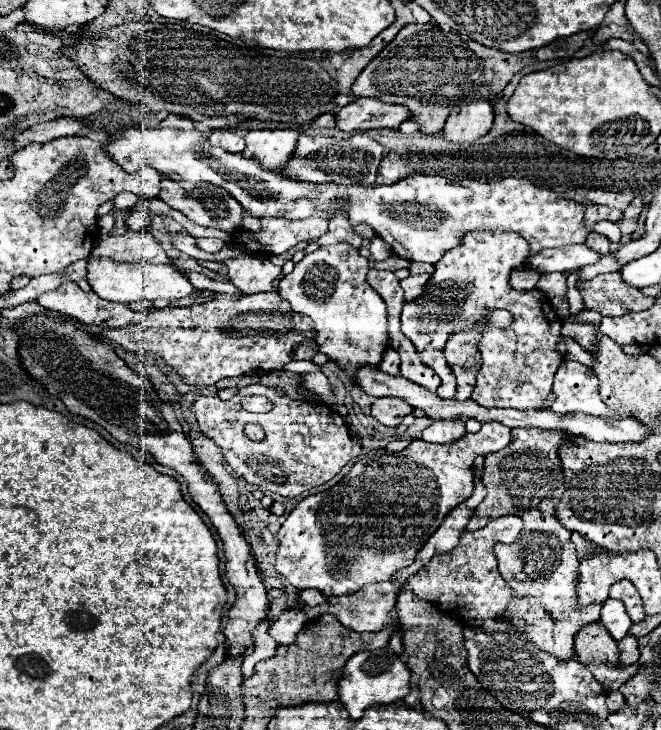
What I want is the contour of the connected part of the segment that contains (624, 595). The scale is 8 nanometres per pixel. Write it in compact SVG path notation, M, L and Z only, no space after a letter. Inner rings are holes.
M619 580L609 588L609 598L617 598L625 604L627 614L633 622L641 622L645 618L645 610L643 610L643 602L641 596L637 592L637 588L629 582L629 580Z

